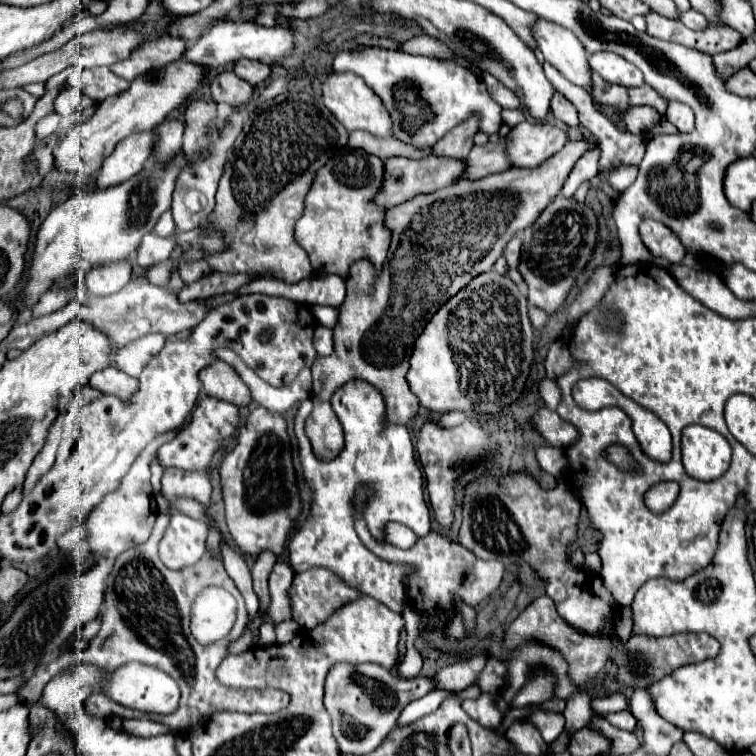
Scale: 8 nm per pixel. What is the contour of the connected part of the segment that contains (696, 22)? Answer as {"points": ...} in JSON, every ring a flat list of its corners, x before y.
{"points":[[696,10,682,12,682,14,680,14,680,22,686,24,690,30,702,30,702,28,708,26,708,20,706,20,700,12,696,12]]}

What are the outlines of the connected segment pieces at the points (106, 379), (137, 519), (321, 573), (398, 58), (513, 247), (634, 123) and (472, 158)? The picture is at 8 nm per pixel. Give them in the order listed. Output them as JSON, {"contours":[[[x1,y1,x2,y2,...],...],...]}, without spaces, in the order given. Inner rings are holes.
{"contours":[[[110,366,102,372,92,374,90,384,94,388,98,388,100,392,108,392,108,394,116,394,116,396,130,396,134,392,134,388,138,386,136,378,130,378,128,374,124,374,122,370,118,370,116,366]],[[174,430,164,432,160,436,156,436,138,456,138,460,130,466,128,474,122,478,120,488,114,490,112,494,108,494,102,504,98,504,98,508,94,508,94,512,90,514,88,522,86,522,86,530,88,530,88,550,94,556,106,556,110,560,118,558,122,552,126,552,128,548,134,548,138,544,144,544,148,540,148,536,152,534,152,526,154,520,158,516,158,506,154,502,154,510,152,510,152,488,150,488,150,464,154,460,156,450,164,444,170,442,176,436]],[[312,568,310,572,294,576,290,598,298,626,314,628,314,624,326,620,334,608,340,608,346,600,354,600,354,588,348,588,338,576,324,568]],[[360,48,360,50,346,50,338,52,334,58,334,70,352,70,364,78,364,82,374,90,376,96,390,98,390,116,394,122,394,138,412,144,414,148,432,148,446,132,450,132,454,126,462,124,470,116,480,118,480,126,484,134,496,134,502,118,500,112,502,108,490,98,484,80,476,78,472,72,460,68,458,64,450,60,438,60,438,58,428,58,428,56,412,56,402,50,384,50,384,48],[400,80,414,80,420,88,420,98,428,104,432,118,418,126,414,118,408,118,408,112,402,112,400,108,394,108,394,84]],[[518,236,514,240,510,240,510,244,506,246,504,258,508,260,508,266,510,268,516,268,518,266,518,262,520,262,520,248,522,248,522,242,520,242]],[[638,106,638,108,630,108,630,112,622,112,622,122,626,126,628,132,632,134,642,134,652,130,658,122,662,120,662,114,658,114,654,108,650,106]],[[500,138,498,144,488,142,486,146,474,146,470,154,464,158,466,168,458,180,478,180,488,174,506,170,508,164,506,164,504,144,506,144,506,138]]]}

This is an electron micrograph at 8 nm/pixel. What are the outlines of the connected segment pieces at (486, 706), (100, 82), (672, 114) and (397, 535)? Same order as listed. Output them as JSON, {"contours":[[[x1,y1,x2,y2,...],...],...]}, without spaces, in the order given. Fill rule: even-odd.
{"contours":[[[482,692,476,700,464,700,462,708,478,724,490,726,490,728,498,728,502,724,502,718,504,718,504,714,496,706,496,696,490,692]],[[110,68,82,70,82,84,84,84,84,92,94,102,102,102,118,92,124,92,128,86,128,82,118,78,116,74,112,74]],[[668,102,666,120,672,122,680,132,692,132,694,130,694,112,682,102]],[[388,524,386,526,386,542,388,544,394,544,394,546,406,550,416,540,418,540,418,536,408,526,402,526,402,524]]]}

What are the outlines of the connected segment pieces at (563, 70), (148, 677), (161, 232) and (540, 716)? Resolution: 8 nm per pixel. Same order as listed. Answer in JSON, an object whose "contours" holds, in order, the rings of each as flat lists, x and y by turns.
{"contours":[[[538,18,532,24,532,36,538,42,538,48,542,50,546,62,550,62,570,82,590,92,592,80,588,54,574,32,544,18]],[[130,662,124,664,122,668,118,668,110,678,108,678,108,694,114,702,134,708,134,710,142,710,142,712,154,712,154,714,170,714,178,708,178,700,180,700,180,688,178,684,174,684,174,680,148,664,140,664,140,662]],[[164,212,154,226,154,234,160,236,160,238,166,238,166,236,174,234,174,230,176,230,176,224,172,220,172,212]],[[538,710,530,716,530,720,538,726,538,730,540,730,546,744,552,744,564,730,564,716,558,714,558,712]]]}

